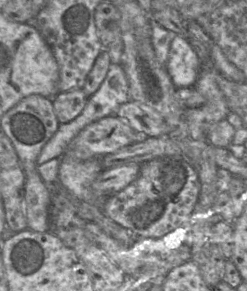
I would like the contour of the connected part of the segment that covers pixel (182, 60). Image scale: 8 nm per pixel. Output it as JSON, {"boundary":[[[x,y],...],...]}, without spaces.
{"boundary":[[[177,35],[171,42],[167,71],[177,89],[193,87],[201,70],[197,53],[186,37]]]}

